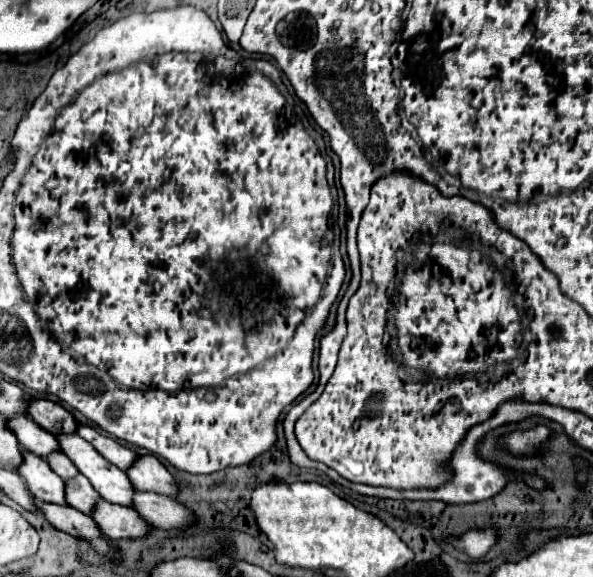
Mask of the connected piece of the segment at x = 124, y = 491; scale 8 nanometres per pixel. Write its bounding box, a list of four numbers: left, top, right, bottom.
[57,433,133,507]

